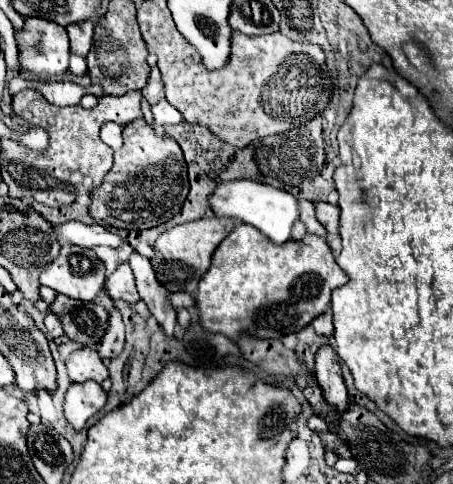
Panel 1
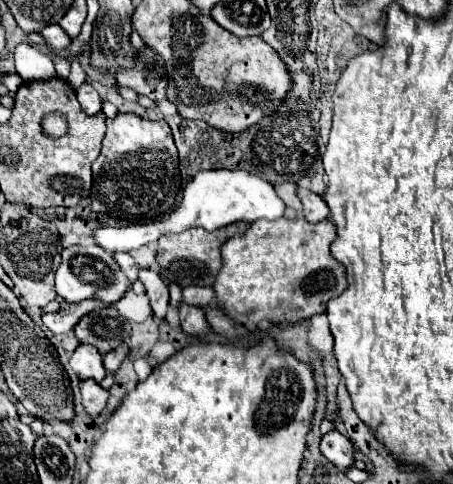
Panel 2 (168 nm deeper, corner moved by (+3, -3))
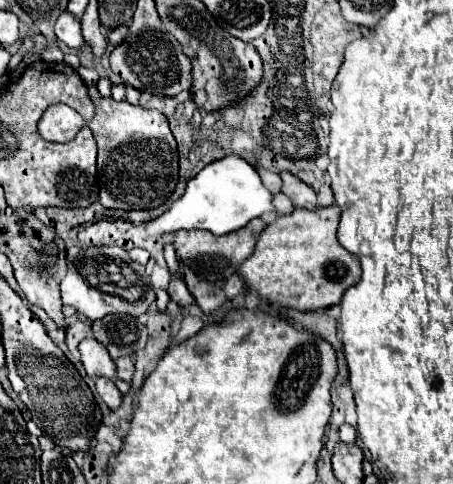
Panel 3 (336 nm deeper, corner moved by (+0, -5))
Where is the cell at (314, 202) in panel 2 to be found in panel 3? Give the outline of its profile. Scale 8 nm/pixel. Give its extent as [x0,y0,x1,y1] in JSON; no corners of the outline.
[280,173,318,209]

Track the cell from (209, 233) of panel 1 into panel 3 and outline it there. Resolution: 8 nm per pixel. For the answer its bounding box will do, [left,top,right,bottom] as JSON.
[174,219,264,281]

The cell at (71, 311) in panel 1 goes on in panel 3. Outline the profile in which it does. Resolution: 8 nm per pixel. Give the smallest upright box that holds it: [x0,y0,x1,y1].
[92,315,148,359]

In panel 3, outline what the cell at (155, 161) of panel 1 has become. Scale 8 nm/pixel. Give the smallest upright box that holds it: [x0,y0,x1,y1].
[88,85,178,209]

